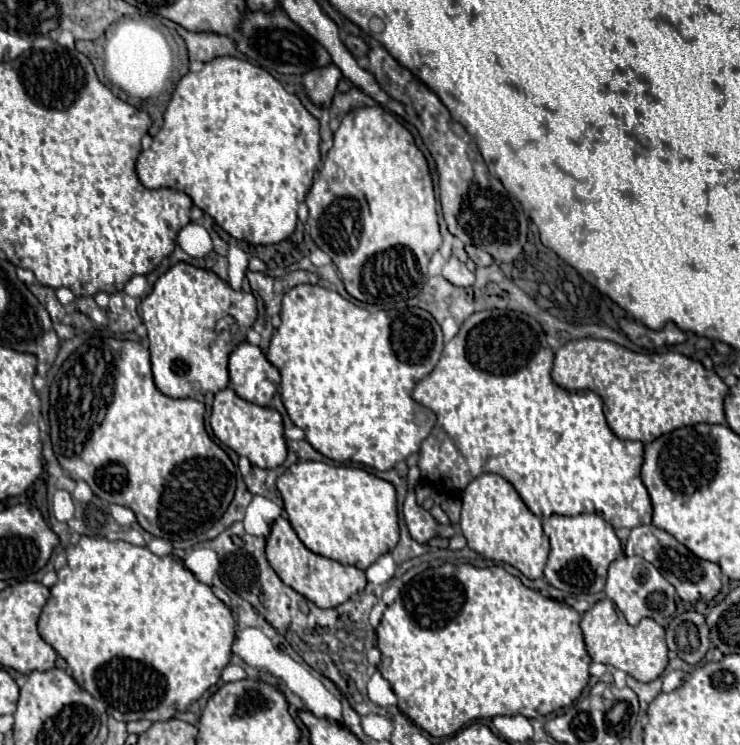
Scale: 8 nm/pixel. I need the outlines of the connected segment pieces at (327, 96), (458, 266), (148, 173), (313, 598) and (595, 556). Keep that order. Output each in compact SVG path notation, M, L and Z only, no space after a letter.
M328 64L328 68L312 68L312 72L306 72L302 76L302 86L316 106L328 108L336 96L340 78L342 72L334 64Z
M452 256L448 262L446 262L446 266L444 266L444 270L442 270L442 276L448 280L448 282L452 282L452 284L456 284L456 286L472 286L474 284L474 274L466 268L466 264L462 264L456 256Z
M220 56L216 60L210 60L204 64L204 68L200 72L188 72L186 76L180 78L180 82L176 84L170 104L164 112L164 124L160 128L160 132L154 136L154 142L148 150L142 150L138 160L136 160L136 174L140 178L140 182L146 188L176 188L184 194L188 194L192 198L192 202L206 214L210 214L216 224L226 230L232 238L236 240L244 240L250 244L276 244L284 238L288 238L294 228L296 228L296 210L298 206L304 202L306 192L312 184L312 176L314 170L320 162L320 134L318 134L318 120L302 106L302 102L298 100L296 94L290 94L284 90L284 86L266 70L262 70L260 66L254 66L246 60L234 58L234 56Z
M282 516L272 524L272 532L266 540L266 554L268 554L270 566L280 576L280 580L320 608L336 608L336 604L342 604L356 592L362 592L368 584L364 570L360 570L356 566L342 566L330 558L310 552L300 542L300 538L296 536L290 522Z
M600 514L578 516L550 516L550 556L544 576L550 586L566 594L600 594L606 586L608 566L622 554L622 544L614 528Z

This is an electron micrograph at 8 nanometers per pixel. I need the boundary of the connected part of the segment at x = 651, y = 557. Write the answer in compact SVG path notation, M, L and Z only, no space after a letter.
M636 526L630 530L628 542L626 542L626 554L628 556L640 556L648 562L652 562L660 574L676 588L678 596L686 602L698 602L698 600L712 600L720 590L720 568L712 562L700 560L694 556L684 544L680 544L674 536L670 536L666 530L660 530L656 526Z

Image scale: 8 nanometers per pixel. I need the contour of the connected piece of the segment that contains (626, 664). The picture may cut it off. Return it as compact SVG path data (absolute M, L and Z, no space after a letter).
M608 598L598 600L588 612L582 614L580 628L584 634L586 650L594 662L614 666L624 670L638 682L656 680L668 664L668 646L664 640L664 628L658 626L652 618L644 618L638 626L630 626L616 604Z

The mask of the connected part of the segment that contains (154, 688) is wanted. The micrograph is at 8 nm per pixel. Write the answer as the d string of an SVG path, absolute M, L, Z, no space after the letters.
M82 536L76 544L70 544L66 548L66 566L58 570L58 580L50 588L48 602L42 608L40 620L38 620L38 634L42 636L44 642L48 642L70 666L72 678L86 690L90 692L96 700L102 700L108 704L108 714L114 716L120 722L132 722L132 720L150 720L150 722L164 722L176 716L176 712L184 712L186 706L194 700L198 700L210 686L214 686L222 674L222 668L230 662L230 648L232 640L236 636L236 624L232 618L232 612L228 606L218 600L212 592L210 586L198 582L192 572L184 568L184 564L176 556L156 556L152 554L146 546L134 546L122 540L110 542L104 537Z

